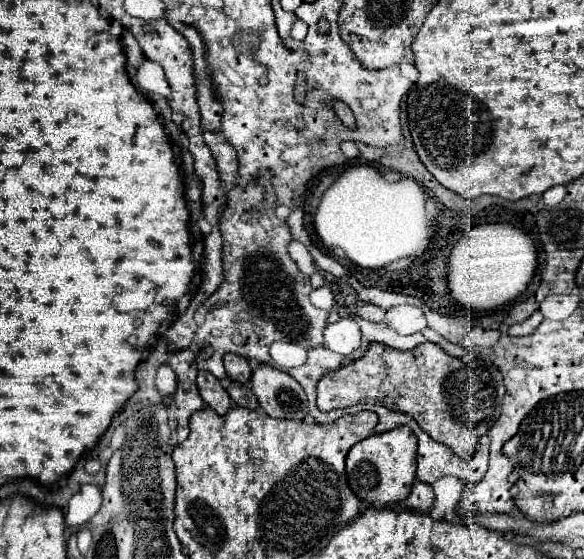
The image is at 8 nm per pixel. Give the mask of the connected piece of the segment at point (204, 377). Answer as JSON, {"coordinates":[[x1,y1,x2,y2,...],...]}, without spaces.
{"coordinates":[[199,371,197,375,197,387,199,387,199,395,203,397,205,405,209,405,211,409,215,409,219,415,225,415,231,407,231,399,227,395,227,391,223,389,221,381,209,373,209,371]]}

